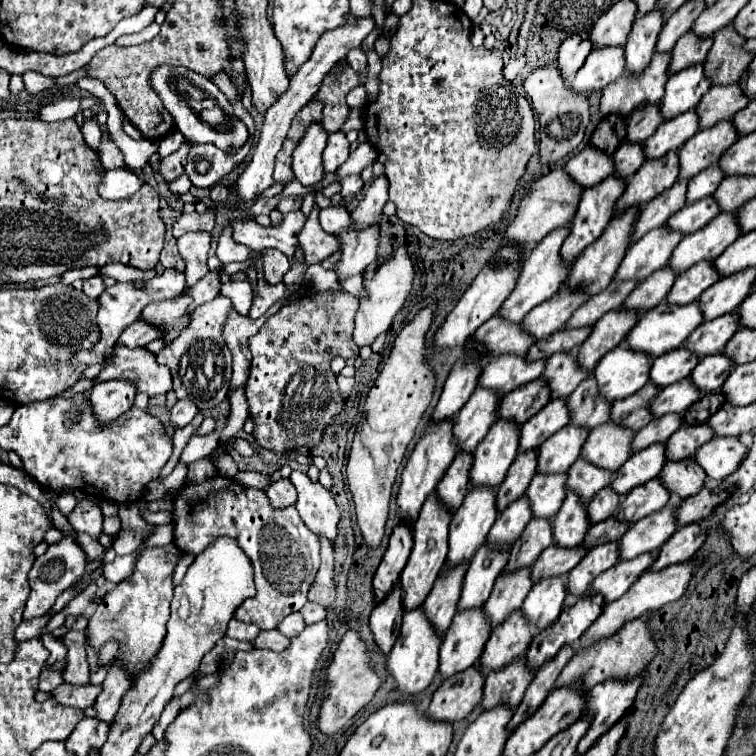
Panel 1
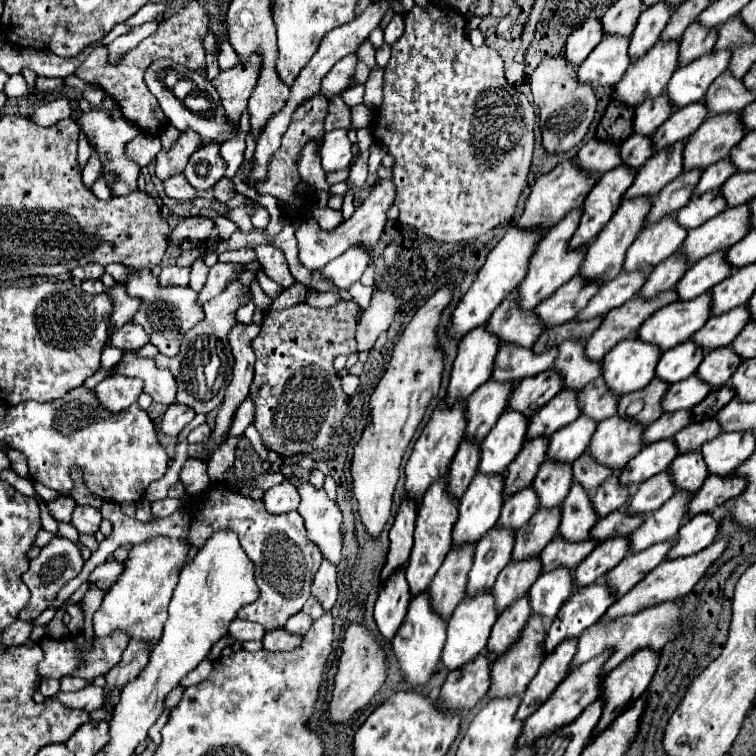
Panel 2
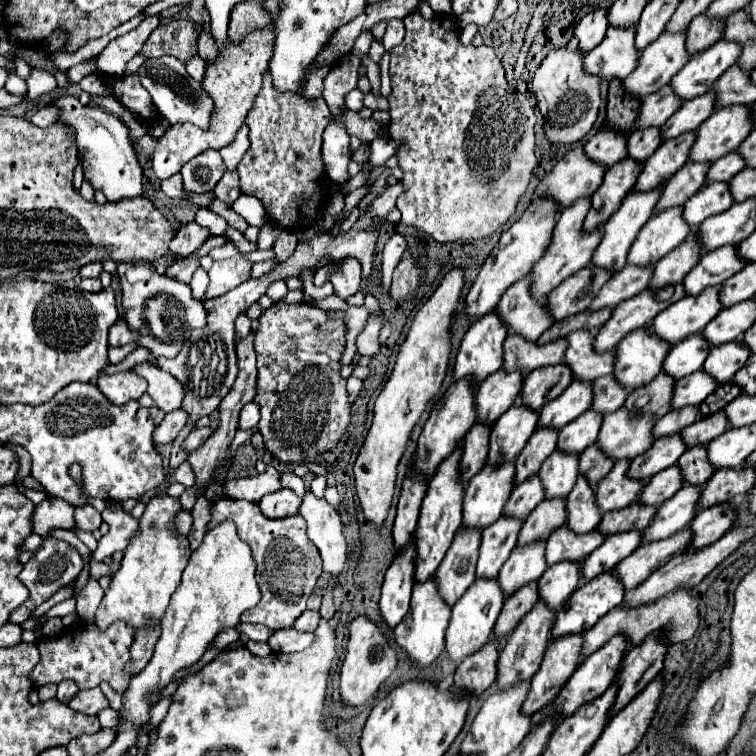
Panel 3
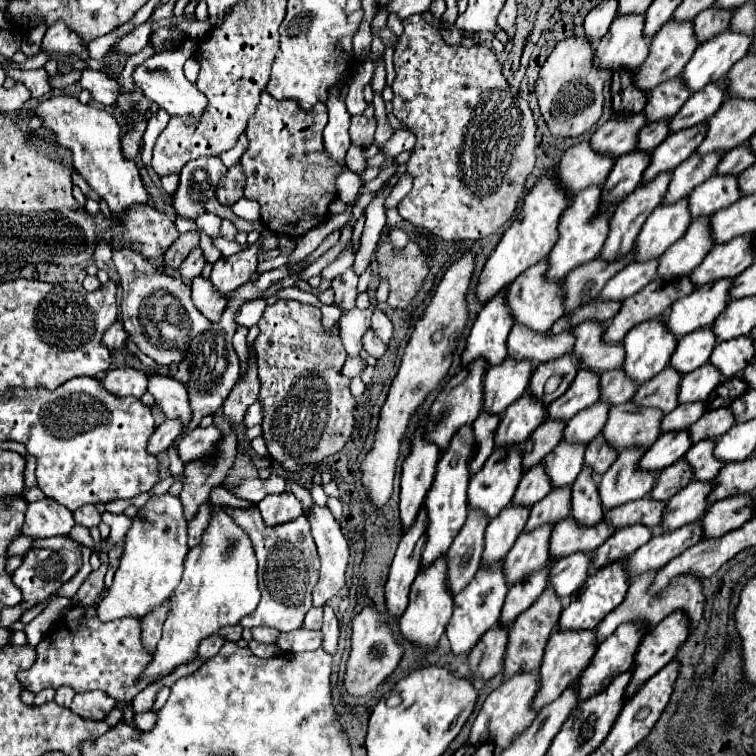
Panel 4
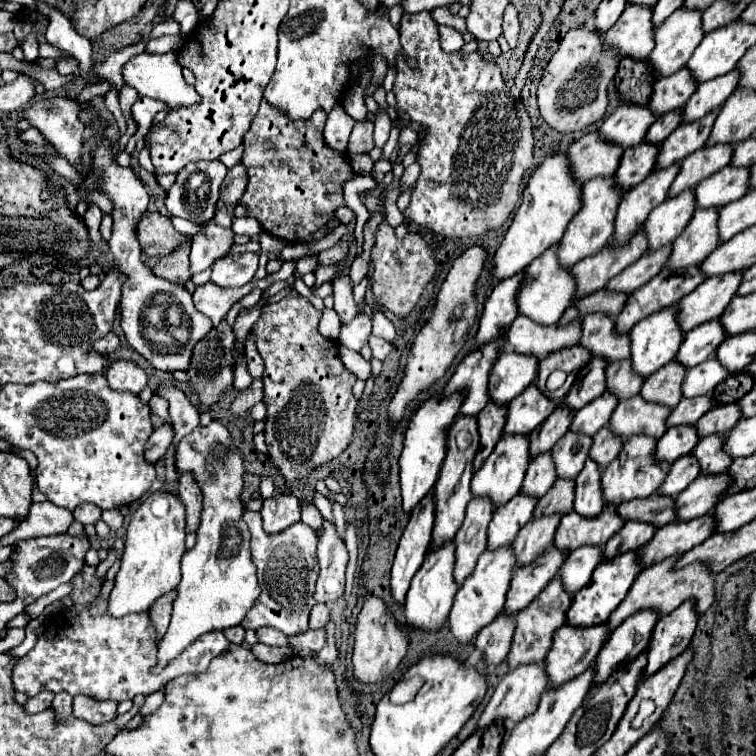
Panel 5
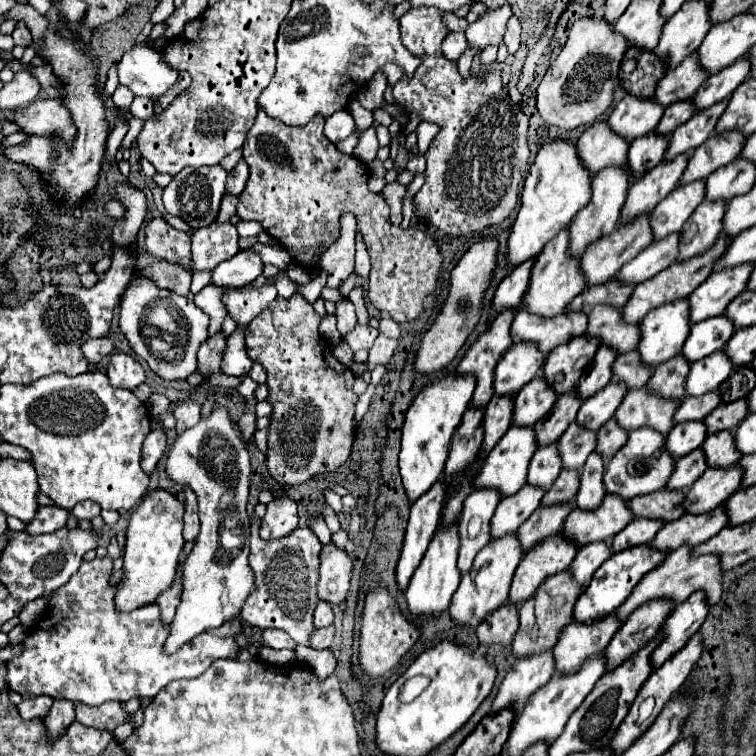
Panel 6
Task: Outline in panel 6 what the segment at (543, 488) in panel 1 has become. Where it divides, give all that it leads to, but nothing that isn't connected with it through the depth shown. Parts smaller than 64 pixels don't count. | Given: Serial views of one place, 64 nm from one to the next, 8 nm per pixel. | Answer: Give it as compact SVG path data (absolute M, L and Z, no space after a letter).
M572 422L564 432L564 436L558 440L562 466L572 470L582 470L586 458L594 448L596 448L596 430L580 428L576 422Z

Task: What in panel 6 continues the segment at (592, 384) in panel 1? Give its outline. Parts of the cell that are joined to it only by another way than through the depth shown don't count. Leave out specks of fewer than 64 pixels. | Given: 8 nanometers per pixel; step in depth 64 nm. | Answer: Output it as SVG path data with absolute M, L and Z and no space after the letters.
M638 350L620 354L614 362L614 380L624 382L630 390L632 388L644 388L648 378L652 376L652 372L654 372L654 368L640 360Z

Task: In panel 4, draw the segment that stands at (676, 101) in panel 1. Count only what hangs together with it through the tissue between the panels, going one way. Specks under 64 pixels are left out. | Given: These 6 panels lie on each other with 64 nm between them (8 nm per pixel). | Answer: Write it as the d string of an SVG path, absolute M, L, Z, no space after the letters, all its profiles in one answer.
M724 30L714 38L702 42L692 54L682 72L682 80L692 92L698 92L708 82L722 80L728 70L748 52L752 36L734 30Z

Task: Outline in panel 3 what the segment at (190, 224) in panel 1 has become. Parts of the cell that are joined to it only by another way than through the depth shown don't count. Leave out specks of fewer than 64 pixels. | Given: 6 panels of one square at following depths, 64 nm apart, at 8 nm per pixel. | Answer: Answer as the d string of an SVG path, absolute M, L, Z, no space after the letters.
M196 222L186 224L184 228L178 230L178 234L170 242L170 254L172 254L172 258L174 260L182 260L182 258L190 256L194 250L198 250L204 244L204 240L208 236L210 236L208 228L202 228Z

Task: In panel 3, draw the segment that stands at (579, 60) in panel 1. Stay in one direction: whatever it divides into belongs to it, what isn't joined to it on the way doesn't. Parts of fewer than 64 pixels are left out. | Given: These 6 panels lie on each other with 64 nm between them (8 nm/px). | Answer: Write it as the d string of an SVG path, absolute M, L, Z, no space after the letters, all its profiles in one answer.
M600 8L596 12L586 14L574 30L576 38L580 40L578 48L582 52L590 52L604 40L606 30L608 30L608 8Z

